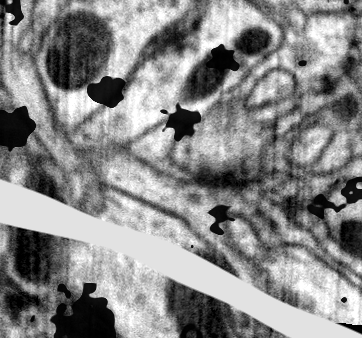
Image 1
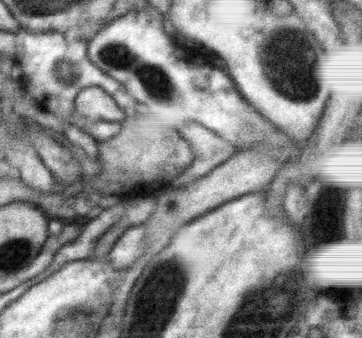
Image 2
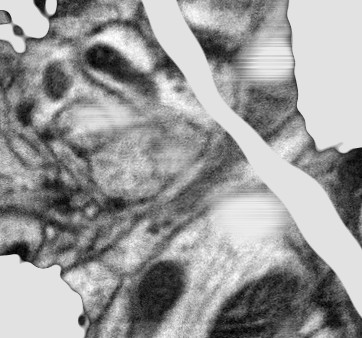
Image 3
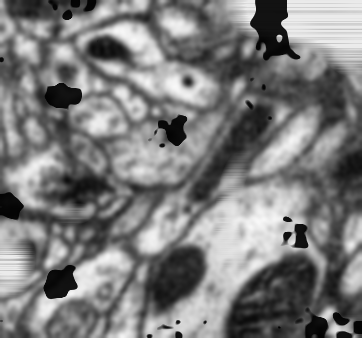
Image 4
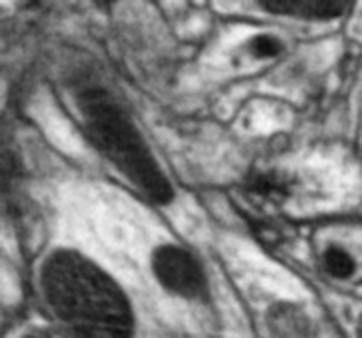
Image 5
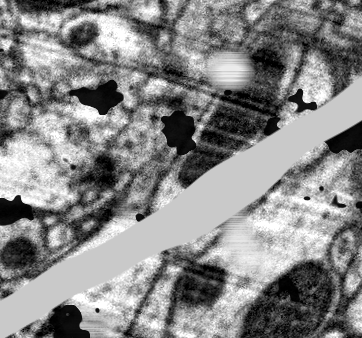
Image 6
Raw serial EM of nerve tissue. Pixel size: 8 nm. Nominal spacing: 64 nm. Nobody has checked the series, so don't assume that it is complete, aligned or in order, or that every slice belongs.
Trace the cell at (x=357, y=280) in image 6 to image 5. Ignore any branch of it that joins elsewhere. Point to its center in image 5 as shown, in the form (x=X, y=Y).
(x=6, y=238)

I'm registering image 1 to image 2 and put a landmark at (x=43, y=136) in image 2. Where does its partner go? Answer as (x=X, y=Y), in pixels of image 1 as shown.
(x=328, y=115)

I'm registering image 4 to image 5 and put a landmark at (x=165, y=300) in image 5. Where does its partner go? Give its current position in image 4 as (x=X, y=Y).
(x=196, y=300)

